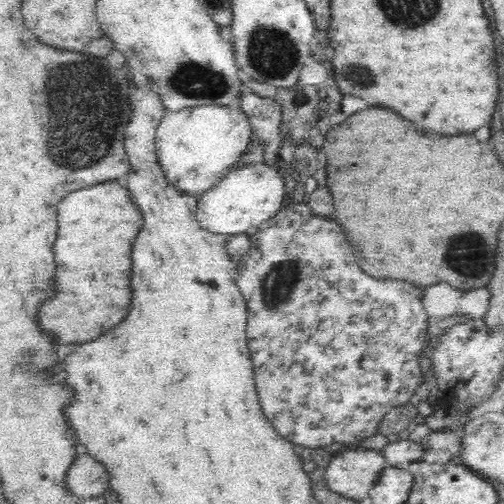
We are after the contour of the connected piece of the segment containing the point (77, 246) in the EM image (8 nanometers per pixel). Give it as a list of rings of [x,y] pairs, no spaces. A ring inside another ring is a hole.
[[[110,180],[68,194],[58,206],[56,298],[42,304],[40,326],[60,344],[96,340],[120,324],[132,306],[132,244],[144,226],[142,212],[120,180]],[[92,328],[92,330],[88,330]]]

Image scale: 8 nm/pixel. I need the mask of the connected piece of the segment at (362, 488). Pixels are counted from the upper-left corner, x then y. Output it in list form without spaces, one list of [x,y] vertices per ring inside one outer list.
[[[358,448],[334,457],[325,469],[324,479],[330,490],[346,498],[362,500],[368,497],[370,488],[387,467],[382,451]]]

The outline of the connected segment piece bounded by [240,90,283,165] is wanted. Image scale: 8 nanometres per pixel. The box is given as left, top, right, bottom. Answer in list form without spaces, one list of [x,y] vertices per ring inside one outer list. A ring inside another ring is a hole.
[[[245,91],[241,96],[240,110],[248,115],[253,135],[264,146],[263,162],[274,164],[274,158],[279,156],[282,145],[281,121],[283,110],[281,104],[274,98],[260,96]]]

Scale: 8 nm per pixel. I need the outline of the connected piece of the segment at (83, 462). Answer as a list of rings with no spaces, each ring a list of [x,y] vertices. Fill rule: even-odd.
[[[84,451],[78,454],[73,466],[68,469],[65,482],[67,488],[83,499],[100,497],[110,489],[109,471]]]

